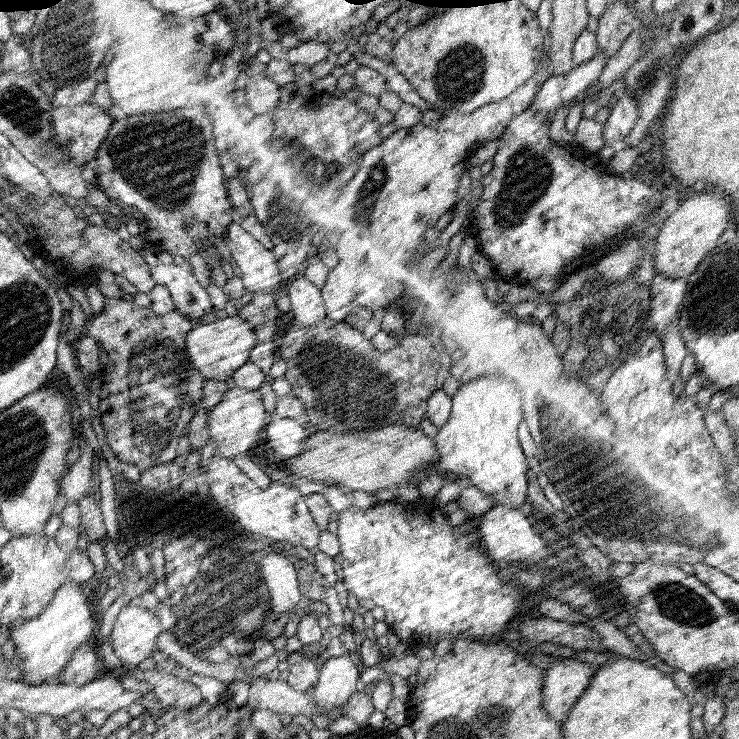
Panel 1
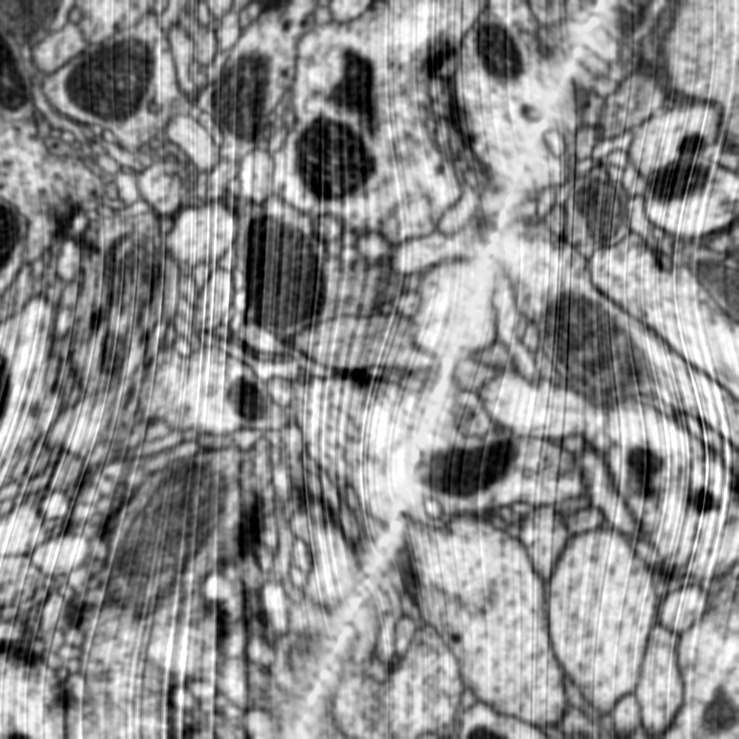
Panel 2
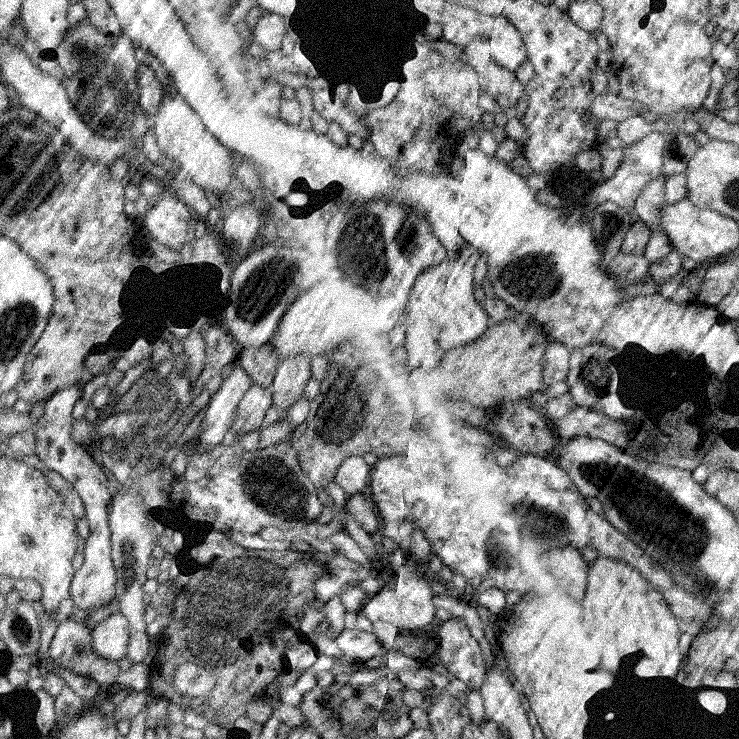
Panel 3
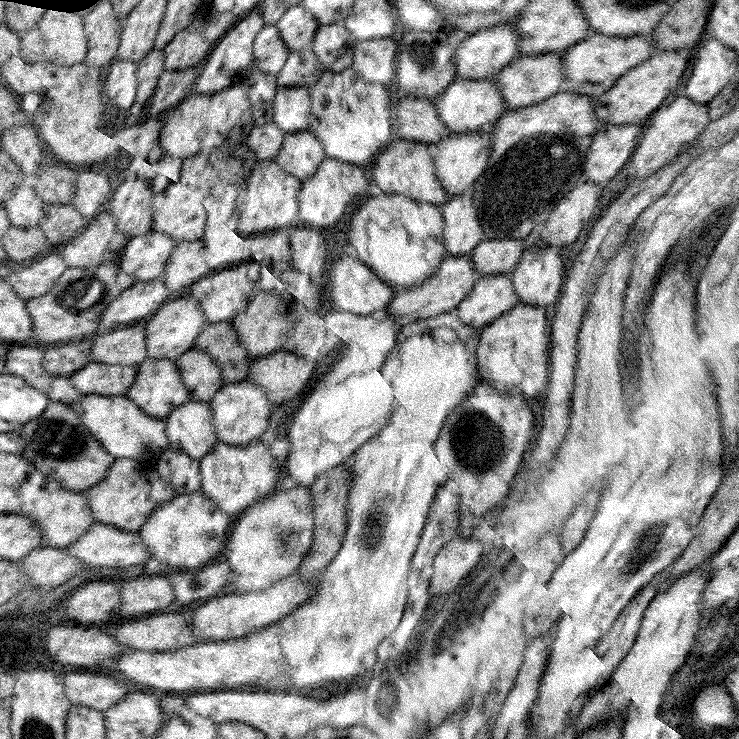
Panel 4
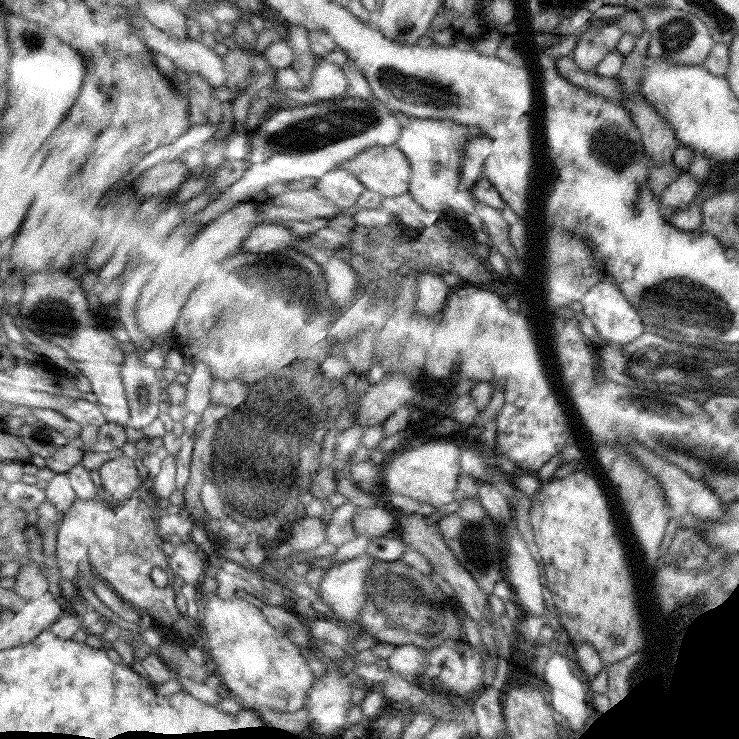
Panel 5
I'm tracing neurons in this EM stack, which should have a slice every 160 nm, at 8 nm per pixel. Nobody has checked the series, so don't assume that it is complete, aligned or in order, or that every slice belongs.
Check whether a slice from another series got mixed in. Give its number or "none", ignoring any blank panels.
4

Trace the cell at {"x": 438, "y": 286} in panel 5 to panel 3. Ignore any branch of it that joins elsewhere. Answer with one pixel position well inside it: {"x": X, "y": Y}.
{"x": 353, "y": 475}

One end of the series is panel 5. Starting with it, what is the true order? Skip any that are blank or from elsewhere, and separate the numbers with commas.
5, 3, 2, 1

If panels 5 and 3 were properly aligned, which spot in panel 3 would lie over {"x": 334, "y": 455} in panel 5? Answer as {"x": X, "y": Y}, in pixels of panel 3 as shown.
{"x": 323, "y": 590}

